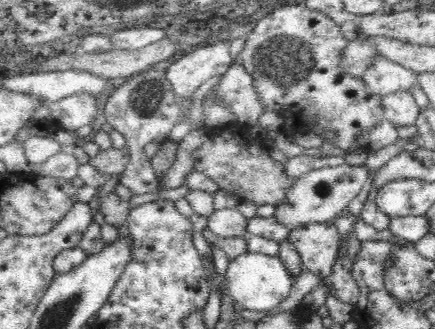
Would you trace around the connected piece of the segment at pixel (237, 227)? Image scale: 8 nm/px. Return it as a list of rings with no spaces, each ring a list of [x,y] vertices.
[[[225,208],[215,210],[207,217],[208,230],[214,232],[217,237],[247,237],[248,218],[242,215],[240,210],[234,208]]]

